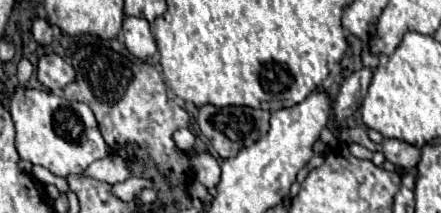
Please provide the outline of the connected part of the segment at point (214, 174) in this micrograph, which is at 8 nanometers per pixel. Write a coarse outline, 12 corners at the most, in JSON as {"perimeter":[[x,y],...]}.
{"perimeter":[[194,153],[196,181],[214,189],[220,165],[210,153]]}

